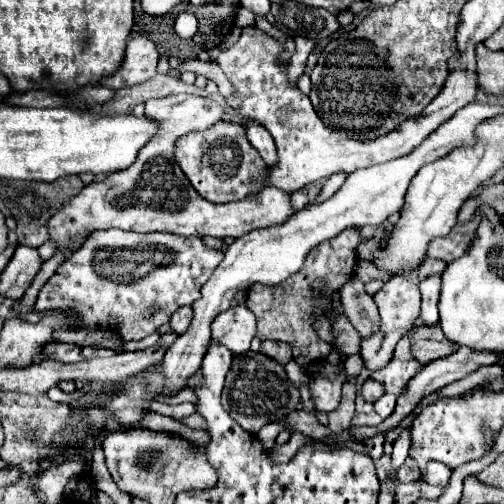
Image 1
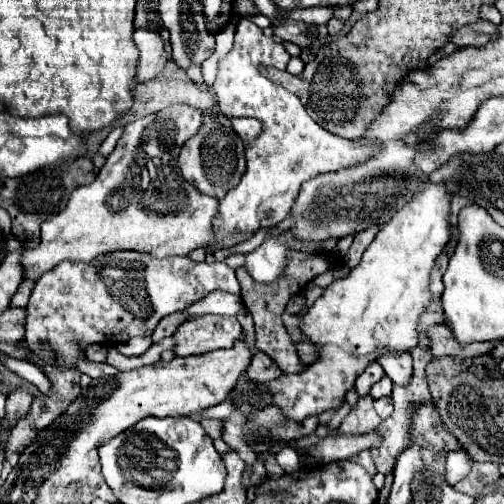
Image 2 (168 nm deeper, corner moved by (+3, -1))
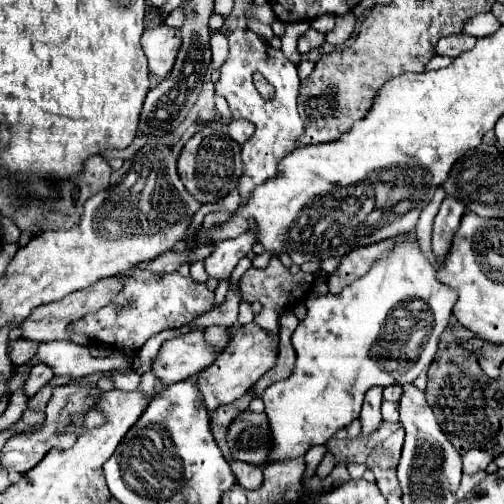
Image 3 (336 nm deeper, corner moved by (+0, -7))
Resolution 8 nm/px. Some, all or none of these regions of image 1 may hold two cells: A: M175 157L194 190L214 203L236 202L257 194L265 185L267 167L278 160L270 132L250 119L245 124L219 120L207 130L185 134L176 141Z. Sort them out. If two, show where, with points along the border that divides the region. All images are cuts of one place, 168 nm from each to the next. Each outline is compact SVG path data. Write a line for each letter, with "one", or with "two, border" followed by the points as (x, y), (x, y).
A: two, border (244, 124), (247, 140), (267, 166)

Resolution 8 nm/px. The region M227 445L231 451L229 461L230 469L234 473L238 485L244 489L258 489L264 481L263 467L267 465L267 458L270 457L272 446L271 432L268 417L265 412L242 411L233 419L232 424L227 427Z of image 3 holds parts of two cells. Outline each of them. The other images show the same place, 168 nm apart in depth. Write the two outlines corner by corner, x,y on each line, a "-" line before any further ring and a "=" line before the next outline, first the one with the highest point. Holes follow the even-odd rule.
242,411
227,427
226,437
231,459
262,468
267,465
272,438
265,412
=
230,459
229,461
230,469
234,473
238,485
244,487
244,489
254,490
258,489
262,482
264,481
263,468
256,465
251,465
251,463
244,463
235,459

